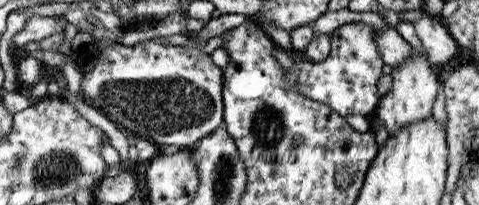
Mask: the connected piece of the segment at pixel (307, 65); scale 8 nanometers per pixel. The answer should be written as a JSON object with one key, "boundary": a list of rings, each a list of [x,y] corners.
{"boundary":[[[362,22],[348,23],[336,28],[330,34],[332,48],[326,58],[326,62],[314,62],[305,53],[291,52],[294,60],[294,68],[290,72],[283,72],[285,81],[310,100],[316,100],[322,104],[327,104],[332,111],[336,111],[340,116],[354,116],[360,114],[367,118],[371,117],[374,110],[380,104],[381,95],[378,92],[378,80],[383,76],[383,61],[377,48],[375,32],[367,24]]]}

